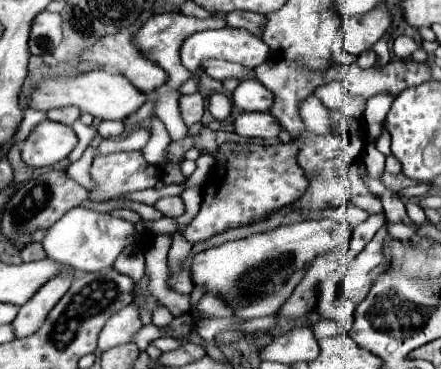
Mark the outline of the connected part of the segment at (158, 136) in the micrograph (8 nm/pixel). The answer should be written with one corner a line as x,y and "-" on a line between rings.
157,115
151,117
151,125
153,125
153,137
149,139
149,143
143,147
143,155
149,163
153,165
161,165
167,159
167,147
171,143
171,137
165,129
165,125
159,121

